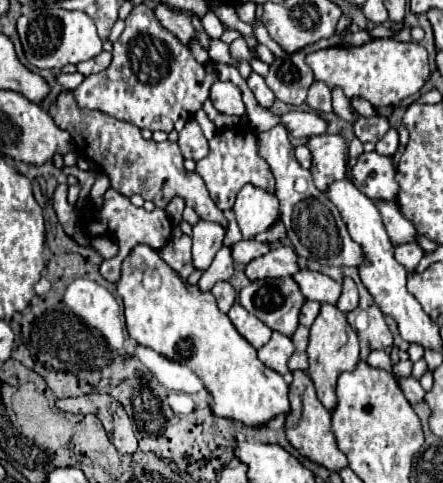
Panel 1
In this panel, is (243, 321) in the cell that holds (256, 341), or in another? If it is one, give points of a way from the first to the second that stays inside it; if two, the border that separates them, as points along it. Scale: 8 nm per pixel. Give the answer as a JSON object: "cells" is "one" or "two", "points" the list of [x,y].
{"cells":"one","points":[[246,330]]}

